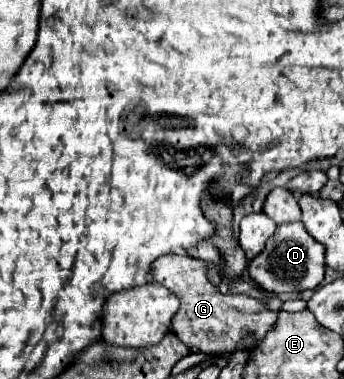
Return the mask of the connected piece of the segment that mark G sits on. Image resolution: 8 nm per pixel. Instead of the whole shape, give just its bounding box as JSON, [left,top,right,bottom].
[151,255,277,353]

